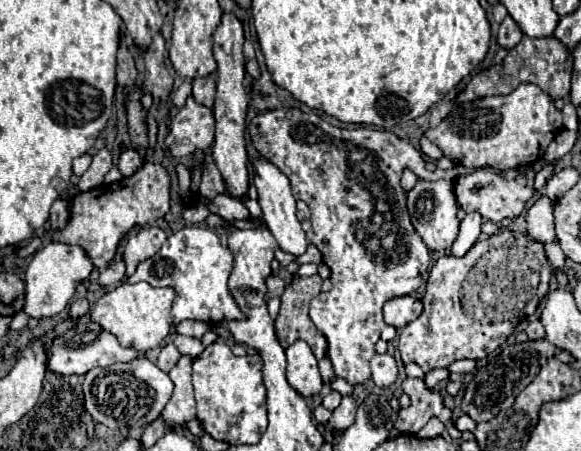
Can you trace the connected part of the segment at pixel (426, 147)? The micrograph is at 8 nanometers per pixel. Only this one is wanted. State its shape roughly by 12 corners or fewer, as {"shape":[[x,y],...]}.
{"shape":[[421,136],[421,150],[433,162],[441,158],[439,150],[427,136]]}

